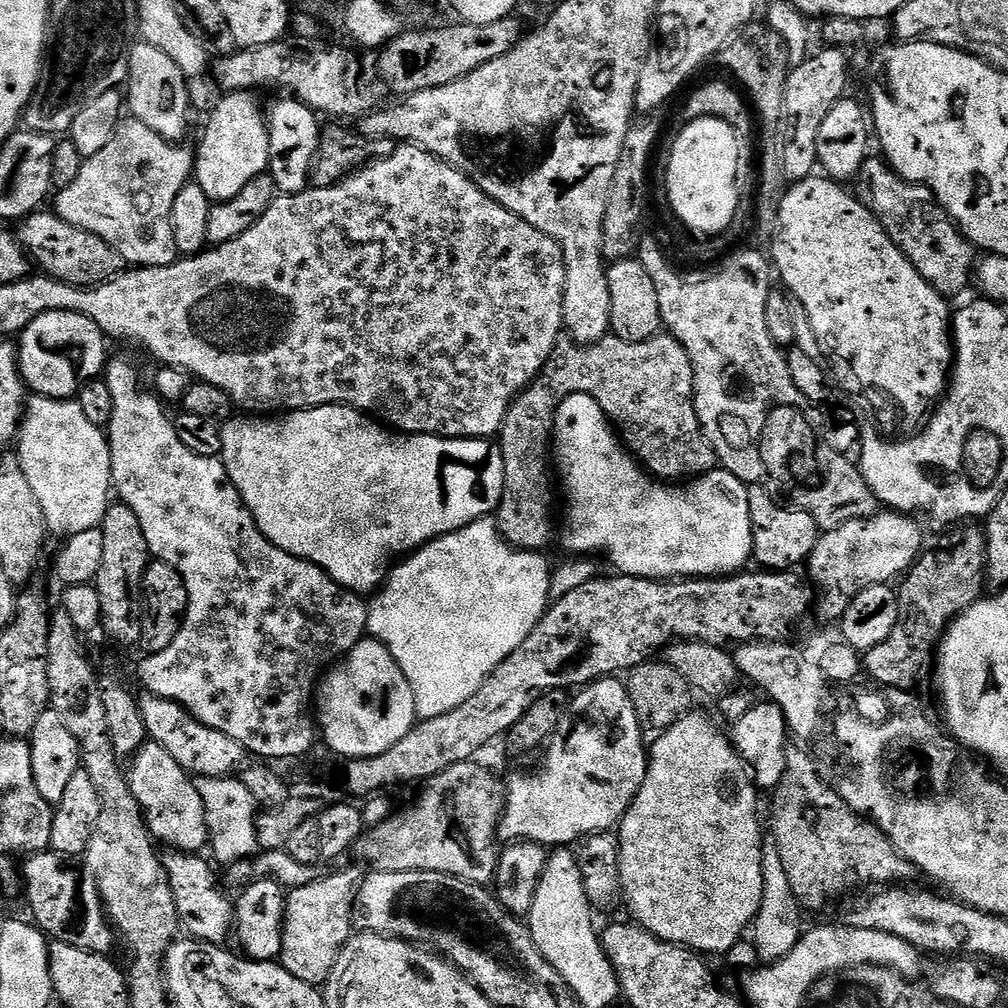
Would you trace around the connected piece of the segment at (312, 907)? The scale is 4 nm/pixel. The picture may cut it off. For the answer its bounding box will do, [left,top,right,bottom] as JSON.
[278,868,366,986]

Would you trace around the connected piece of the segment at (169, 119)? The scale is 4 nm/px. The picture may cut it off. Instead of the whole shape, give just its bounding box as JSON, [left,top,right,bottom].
[126,42,193,142]

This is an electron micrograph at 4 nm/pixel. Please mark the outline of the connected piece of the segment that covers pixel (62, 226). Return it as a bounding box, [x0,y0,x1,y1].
[18,210,121,288]

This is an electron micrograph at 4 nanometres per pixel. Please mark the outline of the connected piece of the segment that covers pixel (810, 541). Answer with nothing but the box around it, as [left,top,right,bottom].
[748,484,822,572]

